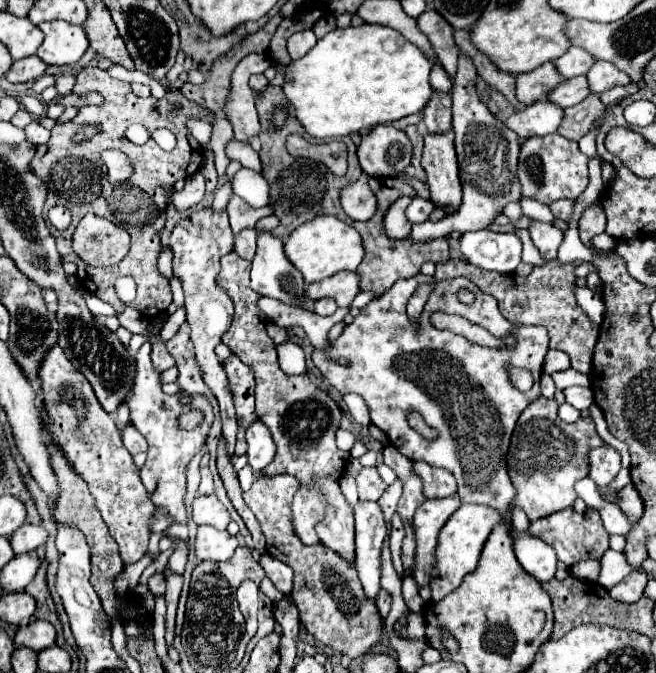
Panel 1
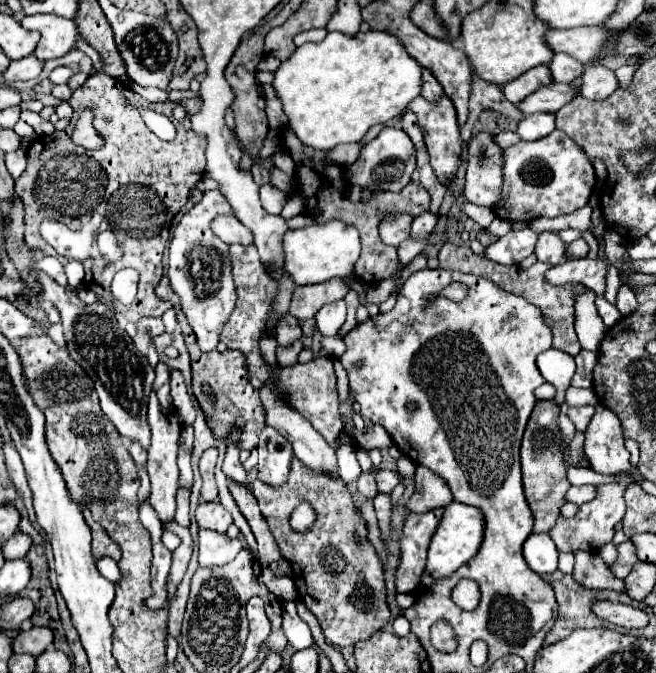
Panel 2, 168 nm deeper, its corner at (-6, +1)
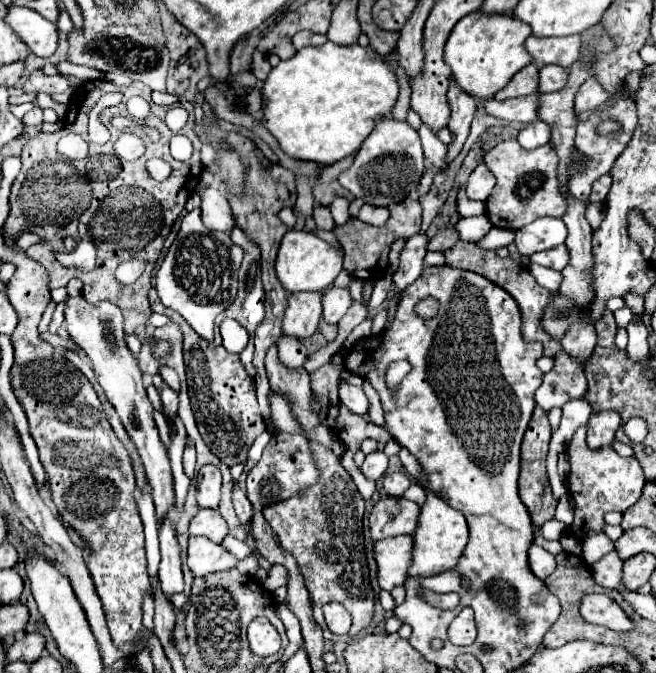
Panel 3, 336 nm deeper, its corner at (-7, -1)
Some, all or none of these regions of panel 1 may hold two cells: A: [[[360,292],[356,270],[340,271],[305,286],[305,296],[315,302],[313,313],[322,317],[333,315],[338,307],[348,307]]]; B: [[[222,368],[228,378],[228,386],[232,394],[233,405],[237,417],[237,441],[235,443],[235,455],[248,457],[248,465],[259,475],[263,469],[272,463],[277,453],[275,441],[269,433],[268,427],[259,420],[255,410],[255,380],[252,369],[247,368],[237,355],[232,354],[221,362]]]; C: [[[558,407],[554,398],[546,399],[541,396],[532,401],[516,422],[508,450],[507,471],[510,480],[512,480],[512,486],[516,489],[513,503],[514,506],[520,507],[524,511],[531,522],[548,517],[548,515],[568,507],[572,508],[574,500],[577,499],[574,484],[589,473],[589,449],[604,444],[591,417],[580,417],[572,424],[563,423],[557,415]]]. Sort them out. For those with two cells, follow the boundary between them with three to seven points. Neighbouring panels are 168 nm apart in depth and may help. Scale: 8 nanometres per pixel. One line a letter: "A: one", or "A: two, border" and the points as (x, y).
A: two, border (314, 301), (328, 297), (338, 306)
B: two, border (259, 420), (256, 420), (246, 430), (246, 454)
C: one

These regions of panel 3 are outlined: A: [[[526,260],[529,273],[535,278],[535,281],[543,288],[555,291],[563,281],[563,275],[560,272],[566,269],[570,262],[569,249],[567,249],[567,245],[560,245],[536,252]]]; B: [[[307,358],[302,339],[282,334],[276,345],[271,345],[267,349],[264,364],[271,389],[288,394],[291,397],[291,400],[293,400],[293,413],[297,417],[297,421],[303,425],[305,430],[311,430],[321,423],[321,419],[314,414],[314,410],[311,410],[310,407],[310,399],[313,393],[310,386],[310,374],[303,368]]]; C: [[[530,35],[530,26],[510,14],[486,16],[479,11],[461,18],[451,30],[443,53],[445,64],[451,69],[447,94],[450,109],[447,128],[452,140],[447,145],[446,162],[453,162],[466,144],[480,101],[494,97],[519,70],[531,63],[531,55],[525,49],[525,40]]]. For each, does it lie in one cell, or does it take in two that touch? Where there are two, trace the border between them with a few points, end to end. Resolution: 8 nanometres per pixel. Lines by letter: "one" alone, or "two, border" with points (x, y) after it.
A: two, border (527, 262), (555, 269), (559, 273)
B: two, border (276, 345), (278, 359), (286, 367), (290, 369), (302, 368)
C: two, border (450, 81), (464, 93), (480, 100)

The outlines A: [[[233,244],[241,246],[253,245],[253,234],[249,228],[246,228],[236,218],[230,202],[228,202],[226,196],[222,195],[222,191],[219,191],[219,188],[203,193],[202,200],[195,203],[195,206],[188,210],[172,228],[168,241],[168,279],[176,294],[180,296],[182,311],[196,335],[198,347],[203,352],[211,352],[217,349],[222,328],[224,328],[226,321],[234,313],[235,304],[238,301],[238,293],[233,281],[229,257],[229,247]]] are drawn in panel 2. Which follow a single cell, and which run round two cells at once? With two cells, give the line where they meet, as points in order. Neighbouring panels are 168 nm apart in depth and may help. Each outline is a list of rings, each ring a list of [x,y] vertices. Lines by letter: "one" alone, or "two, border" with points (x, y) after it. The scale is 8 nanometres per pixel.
A: two, border (233, 215), (228, 213), (220, 214), (210, 225), (211, 230), (229, 246)

